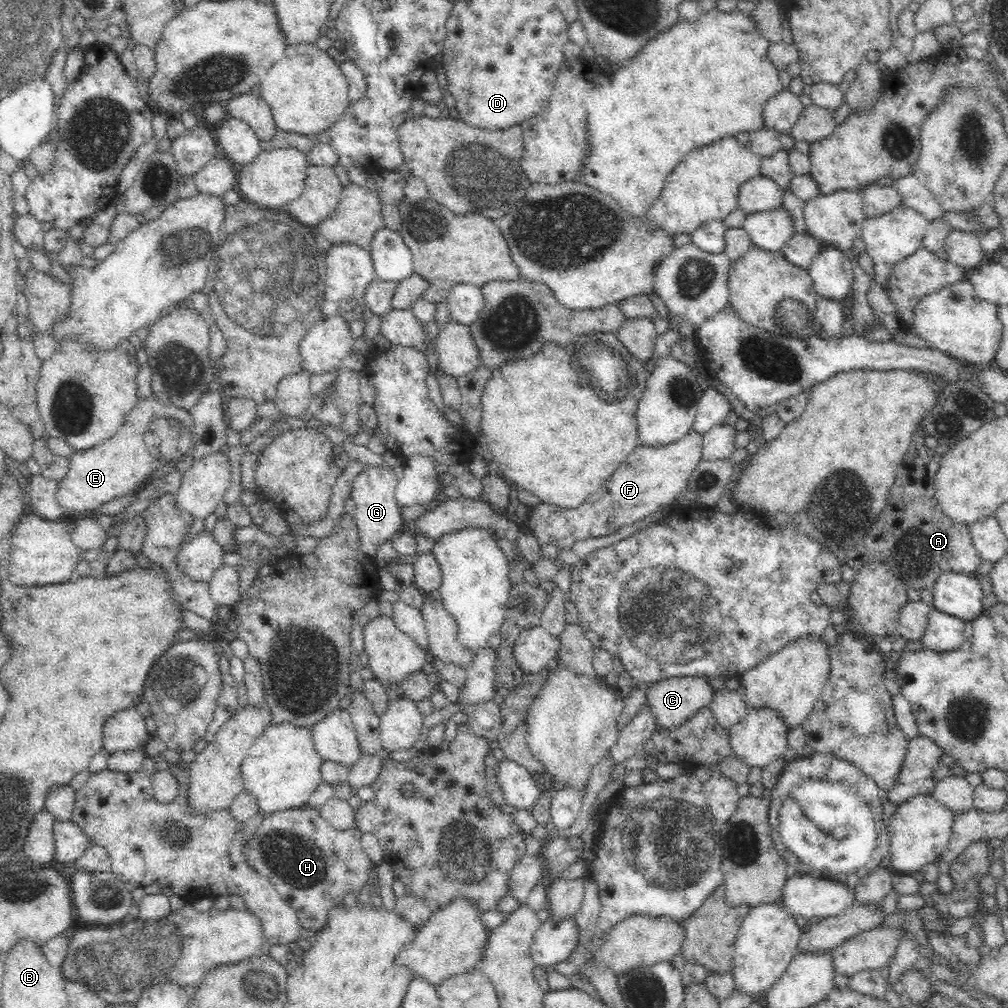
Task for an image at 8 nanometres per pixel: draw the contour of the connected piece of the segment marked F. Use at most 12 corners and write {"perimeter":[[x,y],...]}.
{"perimeter":[[696,429],[639,444],[576,508],[540,502],[538,543],[579,540],[675,506],[702,459]]}

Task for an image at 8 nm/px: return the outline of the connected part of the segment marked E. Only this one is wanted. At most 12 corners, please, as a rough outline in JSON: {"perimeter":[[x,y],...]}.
{"perimeter":[[137,400],[114,436],[70,458],[65,519],[127,496],[169,461],[150,430],[189,411]]}

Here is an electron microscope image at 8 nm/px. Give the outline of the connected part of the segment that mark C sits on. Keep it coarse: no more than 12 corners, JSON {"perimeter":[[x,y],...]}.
{"perimeter":[[709,677],[650,684],[646,705],[658,728],[673,729],[708,707]]}

